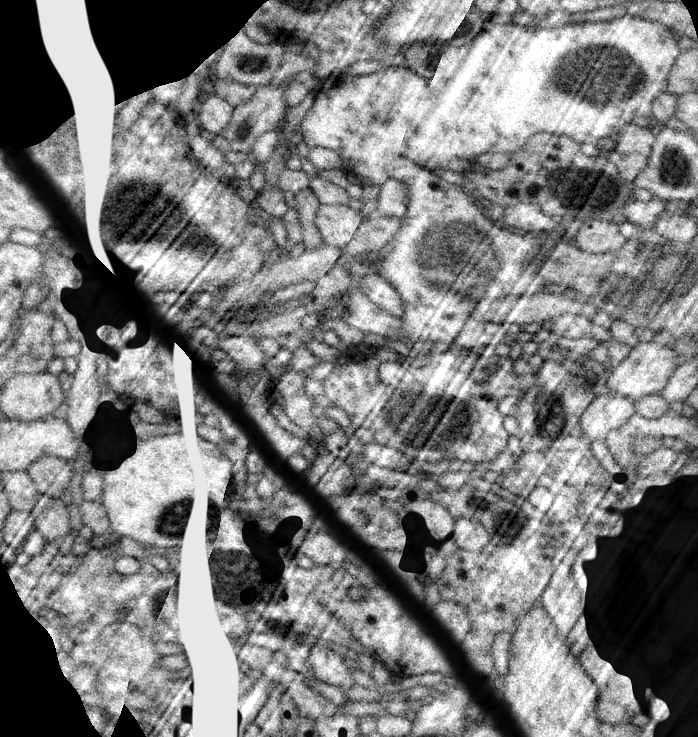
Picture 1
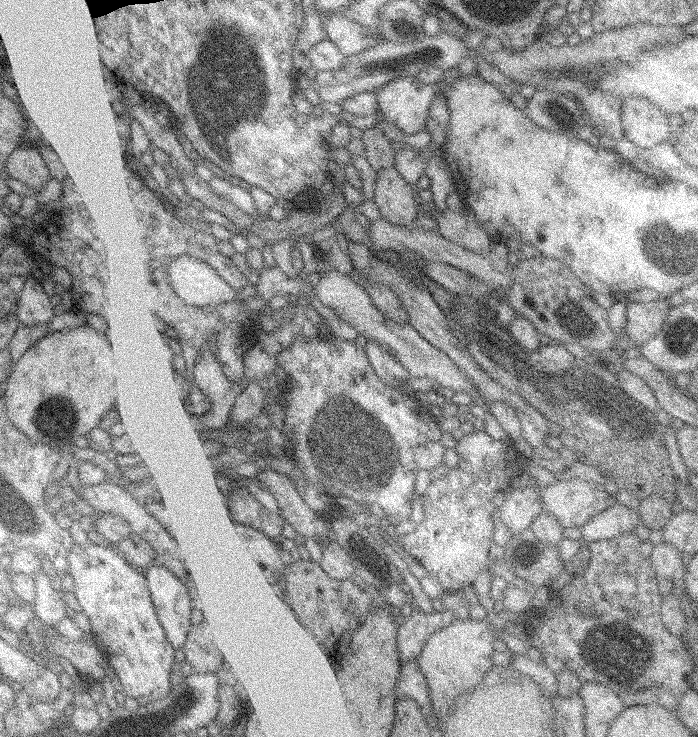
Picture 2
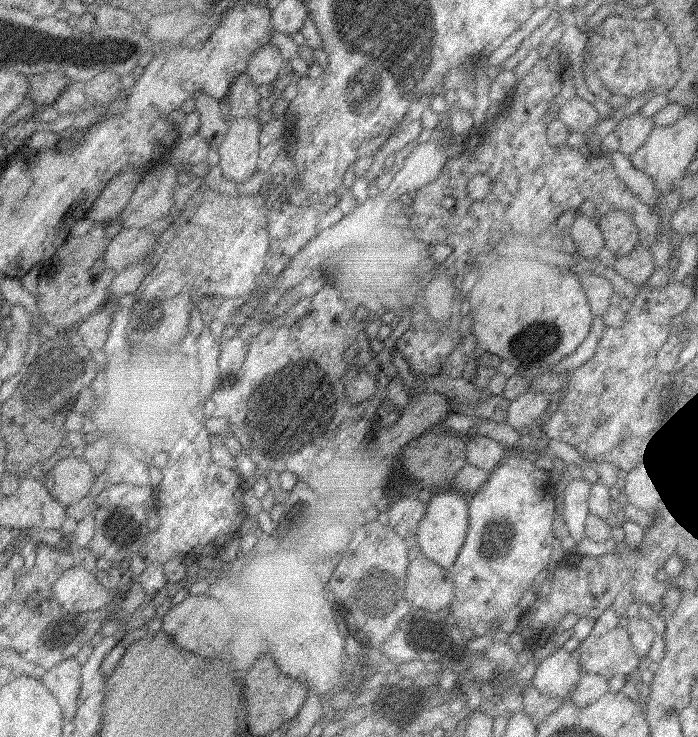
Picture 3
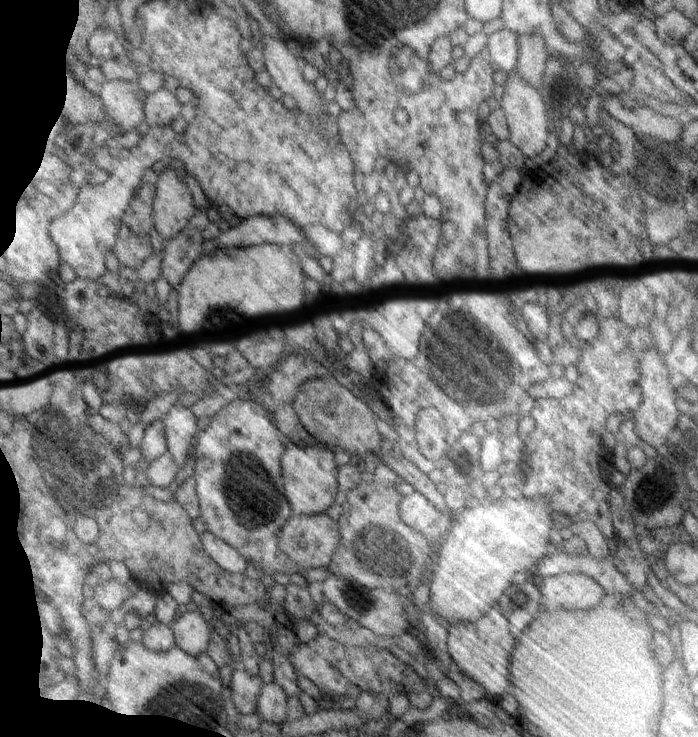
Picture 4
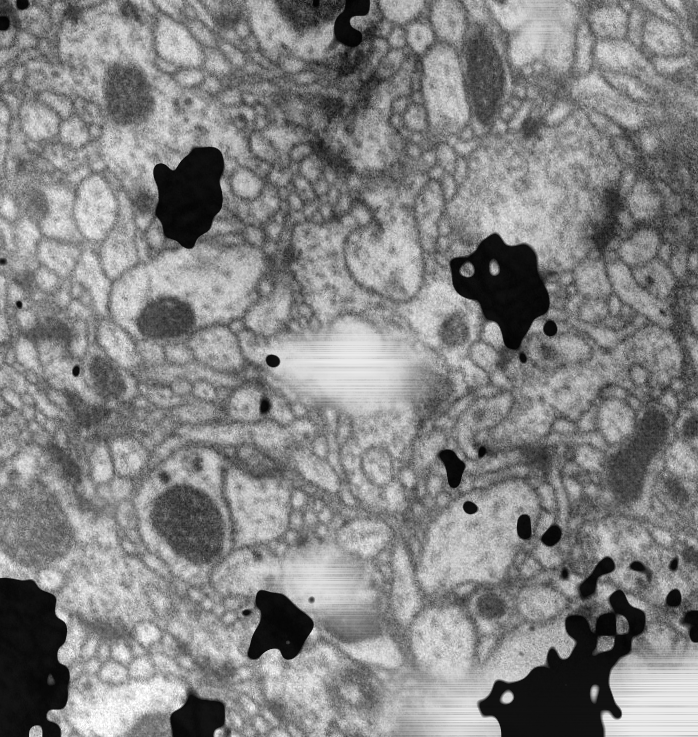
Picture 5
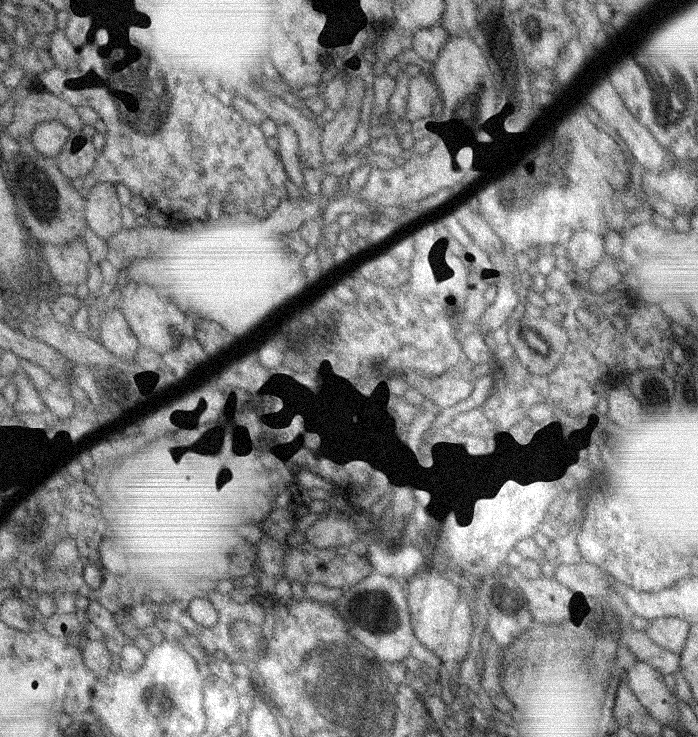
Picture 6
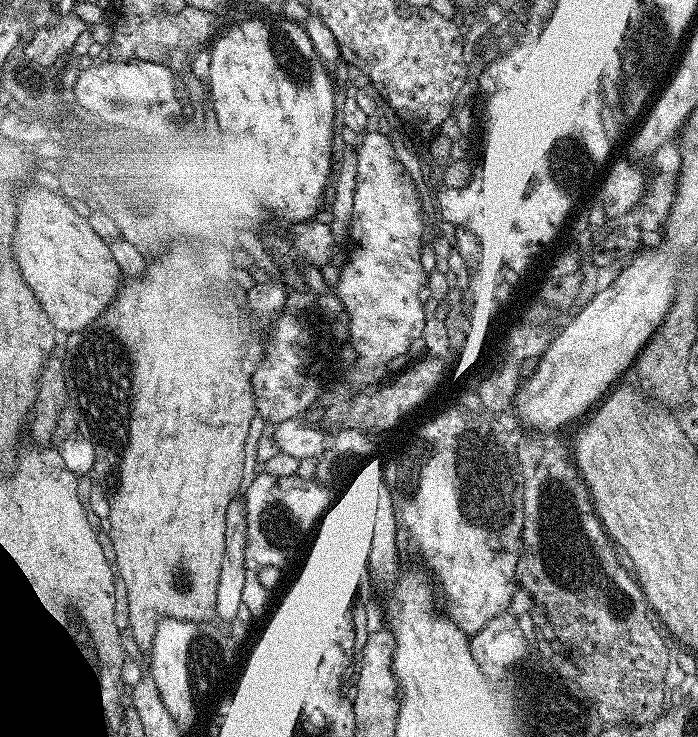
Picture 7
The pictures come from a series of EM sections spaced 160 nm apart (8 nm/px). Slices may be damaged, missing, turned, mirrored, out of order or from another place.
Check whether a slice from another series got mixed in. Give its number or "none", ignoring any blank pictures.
7

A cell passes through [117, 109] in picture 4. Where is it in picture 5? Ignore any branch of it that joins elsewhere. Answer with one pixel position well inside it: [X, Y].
[39, 122]

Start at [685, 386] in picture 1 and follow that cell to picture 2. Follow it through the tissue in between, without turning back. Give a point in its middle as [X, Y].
[618, 519]

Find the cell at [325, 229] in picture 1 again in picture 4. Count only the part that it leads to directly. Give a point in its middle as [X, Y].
[526, 116]

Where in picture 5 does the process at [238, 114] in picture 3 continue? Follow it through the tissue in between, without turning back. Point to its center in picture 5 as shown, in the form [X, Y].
[446, 12]

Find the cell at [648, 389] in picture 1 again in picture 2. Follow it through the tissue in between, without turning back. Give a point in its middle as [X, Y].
[574, 502]

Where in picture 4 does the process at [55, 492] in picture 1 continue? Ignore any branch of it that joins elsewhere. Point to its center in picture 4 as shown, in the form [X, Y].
[138, 215]

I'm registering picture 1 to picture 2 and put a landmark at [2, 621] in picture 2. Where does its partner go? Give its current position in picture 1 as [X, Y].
[279, 688]

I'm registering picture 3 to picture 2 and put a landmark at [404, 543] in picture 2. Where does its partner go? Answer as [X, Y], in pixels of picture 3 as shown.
[260, 512]

